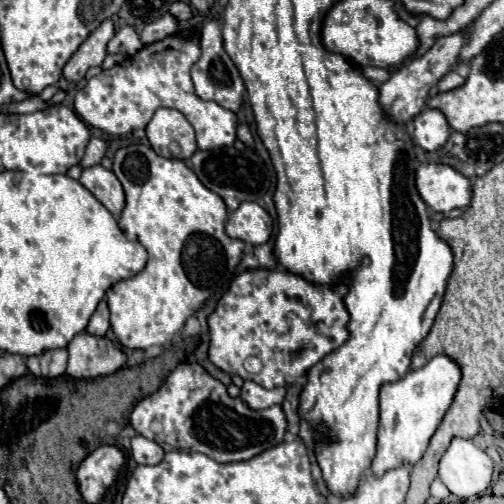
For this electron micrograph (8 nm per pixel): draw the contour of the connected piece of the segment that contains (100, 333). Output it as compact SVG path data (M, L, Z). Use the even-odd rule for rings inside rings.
M102 299L96 313L92 315L92 319L90 319L88 327L86 327L86 333L96 335L96 337L104 337L108 331L110 331L110 311L108 311L106 301Z

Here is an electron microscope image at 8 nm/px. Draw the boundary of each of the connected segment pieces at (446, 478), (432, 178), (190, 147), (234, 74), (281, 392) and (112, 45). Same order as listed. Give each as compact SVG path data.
M452 439L440 459L440 479L460 499L484 493L492 481L494 463L470 439Z
M422 163L416 169L416 189L418 189L418 195L422 197L422 201L426 203L426 207L436 213L448 213L456 207L464 209L470 205L470 179L464 177L462 173L458 173L456 169L452 169L450 165Z
M158 109L146 127L146 137L152 145L152 149L164 157L172 157L172 153L168 149L170 143L180 145L184 161L190 159L192 153L198 149L192 125L176 109Z
M210 19L210 21L204 23L204 27L200 31L200 45L202 45L202 55L190 71L196 95L204 101L216 101L216 103L220 103L222 107L226 107L230 111L238 111L240 103L242 103L242 95L244 95L244 81L242 81L234 61L230 59L230 55L224 51L218 21Z
M244 381L242 385L242 393L240 397L248 403L248 407L252 409L264 409L264 407L272 407L284 401L286 389L282 387L274 387L274 389L264 389L262 385L254 383L254 381Z
M122 27L108 43L108 53L126 53L126 55L136 55L142 49L142 41L136 35L132 27Z

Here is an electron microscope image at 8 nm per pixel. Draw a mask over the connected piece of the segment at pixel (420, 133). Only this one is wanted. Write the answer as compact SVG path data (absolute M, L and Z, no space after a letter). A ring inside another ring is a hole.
M426 109L424 113L420 113L414 119L412 141L422 151L432 153L432 151L440 149L446 143L448 135L450 135L450 127L448 127L448 121L444 119L442 111Z

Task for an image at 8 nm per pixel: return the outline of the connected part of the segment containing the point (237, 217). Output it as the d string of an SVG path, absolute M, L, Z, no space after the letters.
M240 203L240 207L228 217L226 233L244 243L262 245L272 235L272 217L258 203Z

